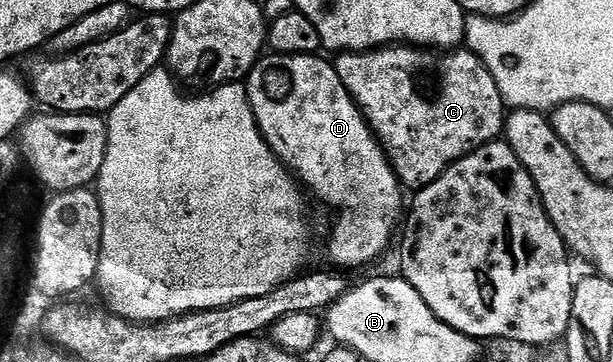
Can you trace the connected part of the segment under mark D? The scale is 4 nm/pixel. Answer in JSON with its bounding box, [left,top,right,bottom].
[246,53,406,271]

